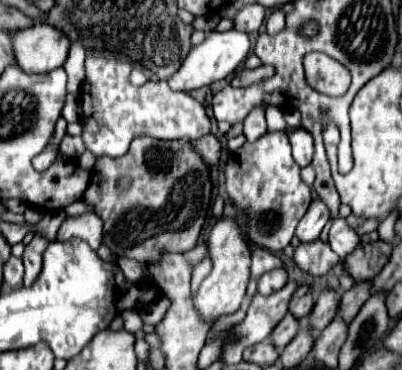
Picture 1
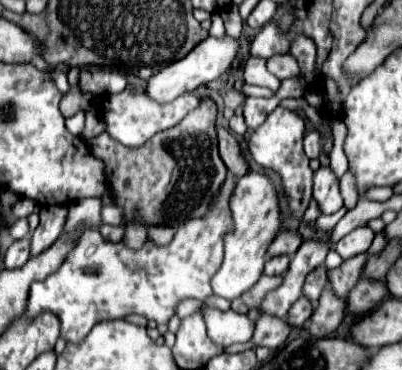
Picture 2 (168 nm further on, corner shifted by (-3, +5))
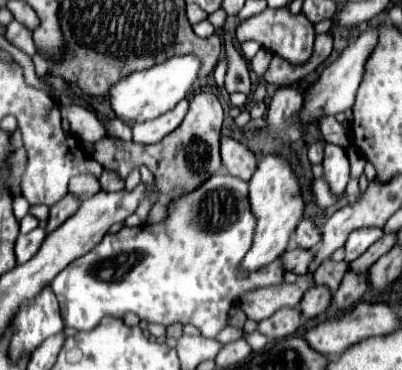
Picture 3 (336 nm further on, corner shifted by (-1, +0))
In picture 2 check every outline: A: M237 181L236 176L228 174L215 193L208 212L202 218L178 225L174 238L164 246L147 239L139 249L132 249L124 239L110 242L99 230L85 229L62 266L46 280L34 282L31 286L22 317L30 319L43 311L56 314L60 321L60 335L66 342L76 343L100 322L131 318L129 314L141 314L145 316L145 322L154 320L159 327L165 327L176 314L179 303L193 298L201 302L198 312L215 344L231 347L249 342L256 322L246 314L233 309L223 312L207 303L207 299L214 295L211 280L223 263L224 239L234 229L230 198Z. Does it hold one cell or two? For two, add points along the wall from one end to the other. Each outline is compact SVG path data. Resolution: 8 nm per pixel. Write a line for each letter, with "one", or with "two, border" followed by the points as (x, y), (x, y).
A: one

